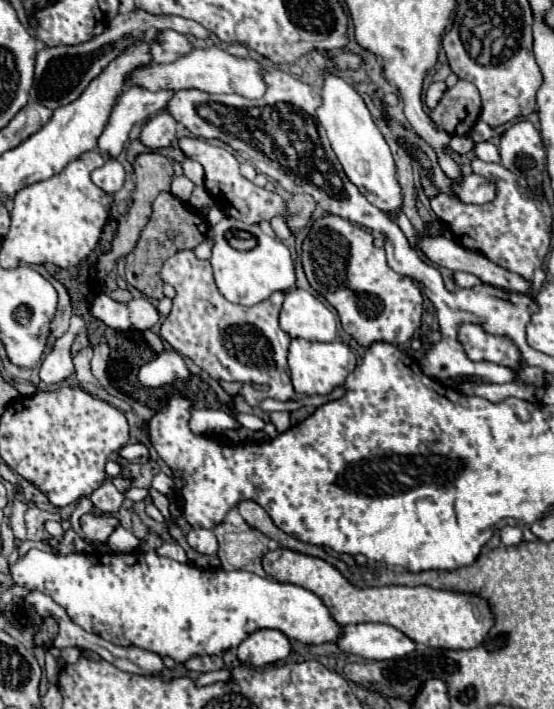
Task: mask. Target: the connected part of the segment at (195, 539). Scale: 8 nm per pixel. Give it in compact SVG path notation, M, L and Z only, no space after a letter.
M191 529L187 535L187 543L191 549L203 555L215 555L217 553L217 539L211 529Z

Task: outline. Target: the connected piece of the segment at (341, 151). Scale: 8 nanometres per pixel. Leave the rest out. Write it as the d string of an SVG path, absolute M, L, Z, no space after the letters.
M335 73L325 75L321 97L323 103L317 107L317 119L325 127L331 147L339 163L343 165L343 171L347 173L349 181L353 181L357 187L363 187L363 195L375 207L395 215L397 207L401 207L401 189L395 179L395 163L389 145L377 129L363 97Z

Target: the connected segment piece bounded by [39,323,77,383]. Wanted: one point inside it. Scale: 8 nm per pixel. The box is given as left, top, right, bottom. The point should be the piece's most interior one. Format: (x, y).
(57, 366)

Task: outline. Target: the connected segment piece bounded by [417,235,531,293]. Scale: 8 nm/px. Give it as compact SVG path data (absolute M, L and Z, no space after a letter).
M425 235L421 239L417 239L417 249L423 251L423 255L439 265L439 267L447 267L451 271L467 271L477 275L483 283L505 289L505 291L513 291L513 293L529 293L531 291L531 283L529 281L521 281L521 277L517 277L515 273L509 273L497 265L493 265L487 257L481 257L479 253L469 253L465 247L457 245L457 241L441 237L441 235Z

